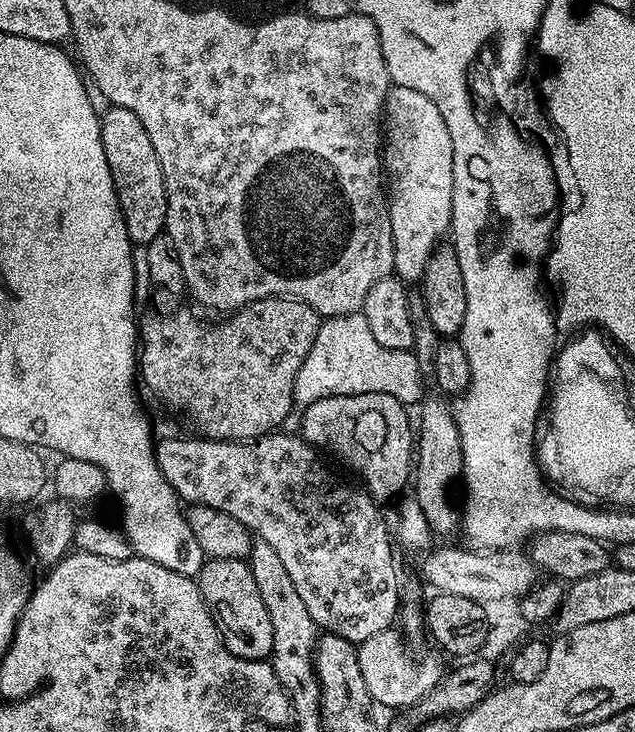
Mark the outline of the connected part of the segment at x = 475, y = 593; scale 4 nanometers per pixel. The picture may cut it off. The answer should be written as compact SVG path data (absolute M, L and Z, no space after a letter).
M433 547L423 553L420 572L437 593L458 594L481 602L494 598L517 599L537 587L538 569L531 555L524 550L467 550Z

